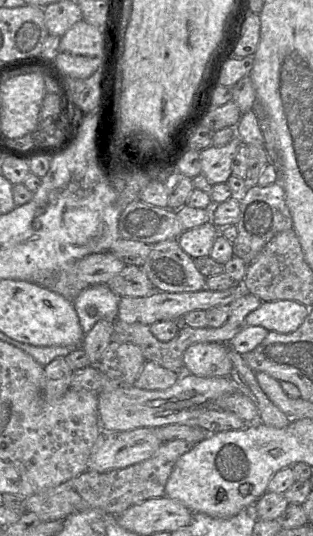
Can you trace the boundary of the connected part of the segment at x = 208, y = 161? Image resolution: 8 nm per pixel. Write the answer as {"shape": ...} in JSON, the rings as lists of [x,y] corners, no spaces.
{"shape":[[[237,137],[223,146],[210,145],[200,151],[201,174],[212,185],[226,183],[232,175],[232,161],[241,142]]]}

